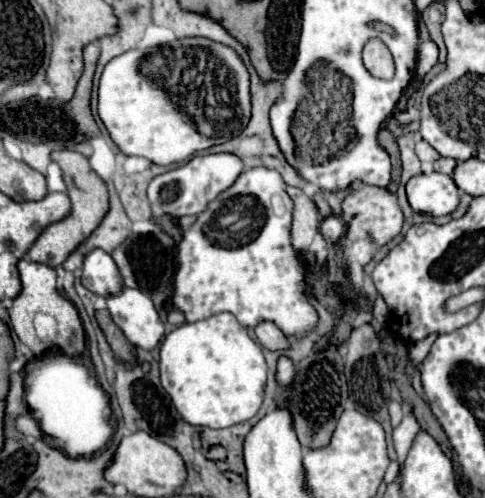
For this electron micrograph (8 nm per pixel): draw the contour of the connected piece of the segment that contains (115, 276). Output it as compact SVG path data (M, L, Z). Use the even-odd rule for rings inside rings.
M94 250L86 256L80 280L84 288L104 298L108 298L108 292L120 292L124 288L120 272L116 272L116 262L104 250Z

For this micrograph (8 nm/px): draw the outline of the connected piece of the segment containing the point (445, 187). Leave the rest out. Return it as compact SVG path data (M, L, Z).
M440 172L418 174L408 180L406 196L414 212L446 216L458 206L458 188L454 180Z

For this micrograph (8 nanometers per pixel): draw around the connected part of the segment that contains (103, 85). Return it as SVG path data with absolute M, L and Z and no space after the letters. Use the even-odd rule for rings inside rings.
M194 36L194 38L182 38L182 40L174 40L172 44L166 44L166 46L156 46L156 48L134 48L134 50L128 50L116 58L112 58L104 72L102 72L102 78L100 78L100 88L98 88L98 114L106 126L106 130L110 132L112 140L118 144L118 148L128 154L128 156L142 156L142 158L148 158L150 162L154 164L178 164L178 162L186 162L188 158L192 158L196 152L202 152L206 148L212 148L212 146L218 146L218 144L224 144L228 142L232 136L238 136L246 126L248 126L248 120L250 120L250 114L252 114L252 96L250 96L250 74L242 62L242 58L238 56L236 50L220 44L220 42L214 42L214 40L208 40L208 38L202 38L202 36Z

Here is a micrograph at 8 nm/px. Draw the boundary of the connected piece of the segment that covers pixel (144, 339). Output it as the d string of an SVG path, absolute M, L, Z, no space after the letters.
M124 288L120 296L108 298L106 302L114 322L134 346L152 350L162 342L166 334L164 322L160 320L150 296L132 288Z

